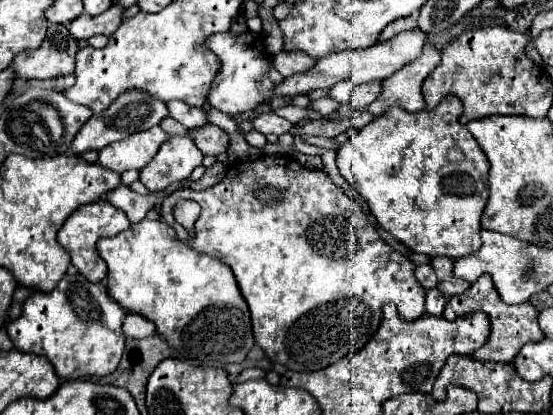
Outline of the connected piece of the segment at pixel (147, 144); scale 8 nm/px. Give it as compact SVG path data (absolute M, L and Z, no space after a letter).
M159 126L131 134L129 138L113 142L99 150L99 164L119 174L125 170L141 170L153 160L165 140L169 140L169 134L163 132Z

